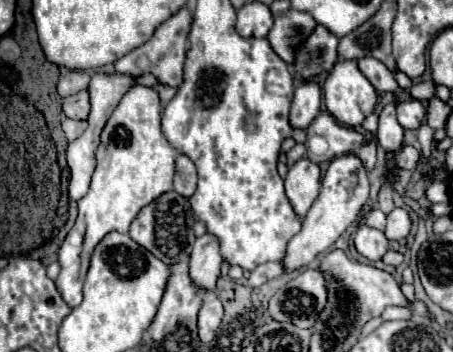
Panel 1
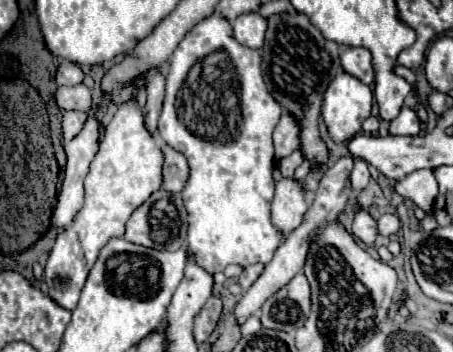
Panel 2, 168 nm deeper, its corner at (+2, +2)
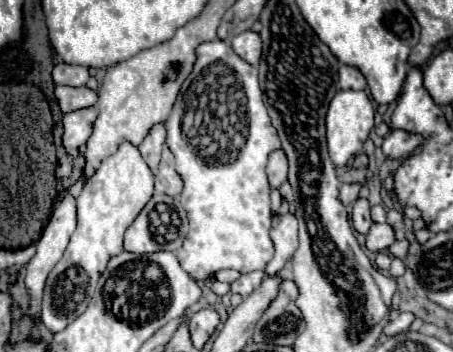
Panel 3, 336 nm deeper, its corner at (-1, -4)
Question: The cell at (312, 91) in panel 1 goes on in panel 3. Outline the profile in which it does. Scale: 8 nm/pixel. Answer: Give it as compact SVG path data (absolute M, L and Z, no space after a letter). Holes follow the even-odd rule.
M283 148L271 152L267 174L269 174L269 182L273 188L279 188L287 180L287 170L289 170L289 162L287 162L287 154L283 154Z

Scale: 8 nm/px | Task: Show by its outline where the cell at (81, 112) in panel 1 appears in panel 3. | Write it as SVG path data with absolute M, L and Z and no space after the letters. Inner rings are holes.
M55 86L55 98L61 106L61 112L67 114L71 110L81 110L87 106L95 106L97 94L87 86L71 88L71 86Z

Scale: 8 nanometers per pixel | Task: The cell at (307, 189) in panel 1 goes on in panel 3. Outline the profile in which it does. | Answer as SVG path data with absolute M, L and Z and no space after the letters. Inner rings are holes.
M291 212L273 216L271 240L275 244L275 256L267 264L265 274L281 272L283 266L287 264L287 260L295 254L295 250L299 246L299 240L297 240L297 218Z

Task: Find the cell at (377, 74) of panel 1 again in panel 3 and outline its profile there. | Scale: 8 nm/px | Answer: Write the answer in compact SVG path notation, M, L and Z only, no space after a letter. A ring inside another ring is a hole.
M341 66L339 68L339 84L343 90L367 90L367 78L355 66Z

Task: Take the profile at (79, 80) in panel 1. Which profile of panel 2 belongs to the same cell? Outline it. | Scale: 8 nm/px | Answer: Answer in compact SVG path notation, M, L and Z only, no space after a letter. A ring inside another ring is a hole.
M64 60L56 70L56 84L58 86L76 86L84 80L84 72L78 64Z

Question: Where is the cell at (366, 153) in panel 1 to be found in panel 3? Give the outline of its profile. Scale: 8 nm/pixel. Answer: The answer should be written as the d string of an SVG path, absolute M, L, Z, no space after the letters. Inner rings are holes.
M353 182L353 184L341 184L339 200L349 208L349 206L353 206L355 200L359 198L359 190L361 190L361 184L359 184L359 182Z

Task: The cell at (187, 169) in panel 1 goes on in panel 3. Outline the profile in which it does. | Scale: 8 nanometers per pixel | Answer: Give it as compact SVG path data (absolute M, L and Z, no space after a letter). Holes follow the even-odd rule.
M165 148L155 174L155 192L163 192L167 196L179 196L181 190L183 190L183 180L175 170L175 158L169 152L169 148Z

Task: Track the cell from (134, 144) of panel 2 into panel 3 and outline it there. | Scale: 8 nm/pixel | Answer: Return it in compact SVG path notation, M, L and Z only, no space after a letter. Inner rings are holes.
M123 142L119 150L107 156L99 170L95 170L95 174L87 180L83 192L77 196L77 230L73 232L63 258L51 270L45 284L41 320L53 334L83 314L91 302L97 278L105 270L109 258L123 250L125 230L151 200L153 178L155 174L147 162L143 162L139 148L131 146L131 142Z

